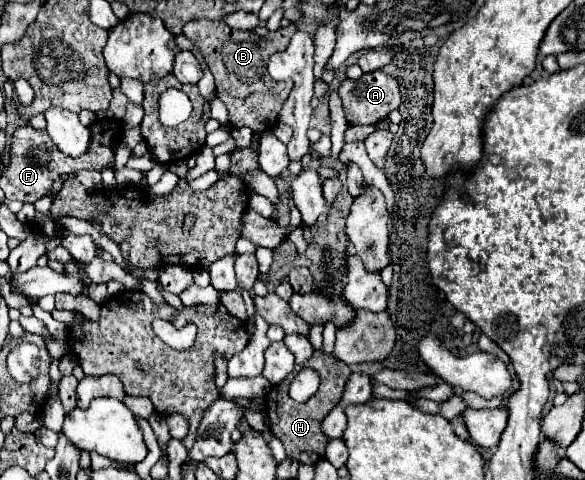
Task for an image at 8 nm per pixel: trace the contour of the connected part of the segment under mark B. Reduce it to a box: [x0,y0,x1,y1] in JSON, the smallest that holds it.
[183,19,295,133]

